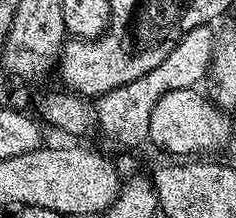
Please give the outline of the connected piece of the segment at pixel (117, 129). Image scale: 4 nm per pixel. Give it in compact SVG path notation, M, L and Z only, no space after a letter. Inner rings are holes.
M208 24L191 30L173 45L171 54L155 66L143 78L135 78L135 82L127 82L127 86L119 86L107 94L96 97L95 124L109 140L122 144L125 148L137 148L149 139L151 130L151 110L155 110L155 102L163 98L163 94L171 94L171 90L180 88L197 88L208 77L209 65L213 61L215 47L214 29Z

